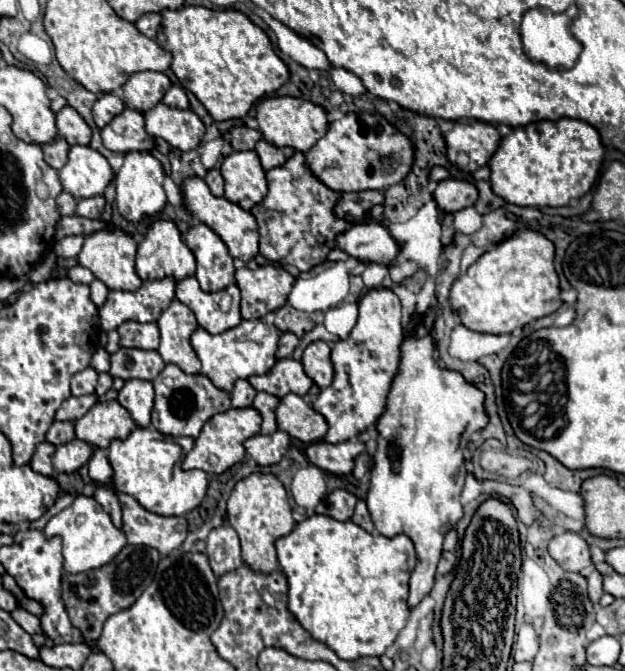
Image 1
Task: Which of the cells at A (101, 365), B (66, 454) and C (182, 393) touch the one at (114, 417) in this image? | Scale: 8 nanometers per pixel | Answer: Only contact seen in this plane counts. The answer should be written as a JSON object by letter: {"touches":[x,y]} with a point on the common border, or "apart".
{"A":"apart","B":{"touches":[84,441]},"C":"apart"}

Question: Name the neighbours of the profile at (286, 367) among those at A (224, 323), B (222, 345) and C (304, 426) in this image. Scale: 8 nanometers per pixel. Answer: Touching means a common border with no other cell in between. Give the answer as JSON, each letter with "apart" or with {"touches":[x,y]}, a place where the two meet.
{"A":"apart","B":{"touches":[264,373]},"C":{"touches":[291,392]}}

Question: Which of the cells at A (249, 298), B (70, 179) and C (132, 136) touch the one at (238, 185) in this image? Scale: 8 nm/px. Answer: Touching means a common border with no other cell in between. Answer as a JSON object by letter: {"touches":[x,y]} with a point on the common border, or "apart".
{"A":"apart","B":"apart","C":"apart"}

